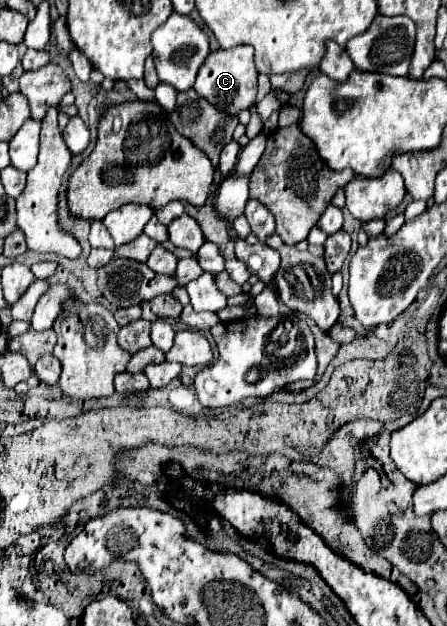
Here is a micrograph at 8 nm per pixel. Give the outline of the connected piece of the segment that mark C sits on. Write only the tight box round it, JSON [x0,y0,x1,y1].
[195,46,257,116]

